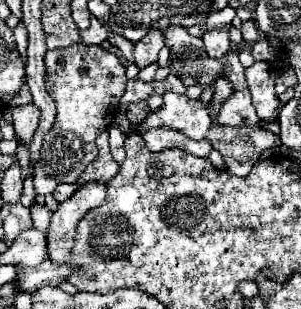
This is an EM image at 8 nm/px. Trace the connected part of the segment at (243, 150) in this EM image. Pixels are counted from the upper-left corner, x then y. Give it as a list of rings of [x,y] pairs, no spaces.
[[[212,127],[206,135],[212,147],[222,153],[232,175],[246,177],[264,149],[272,149],[278,141],[264,127]]]

